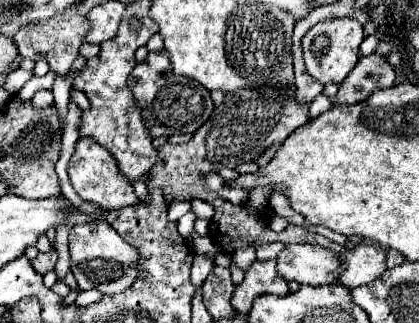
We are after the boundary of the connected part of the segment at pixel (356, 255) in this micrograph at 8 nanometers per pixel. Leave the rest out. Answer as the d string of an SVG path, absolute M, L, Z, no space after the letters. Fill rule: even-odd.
M358 244L352 250L344 250L340 254L342 272L338 276L338 282L348 288L368 284L386 270L384 260L386 260L386 250L380 246Z

